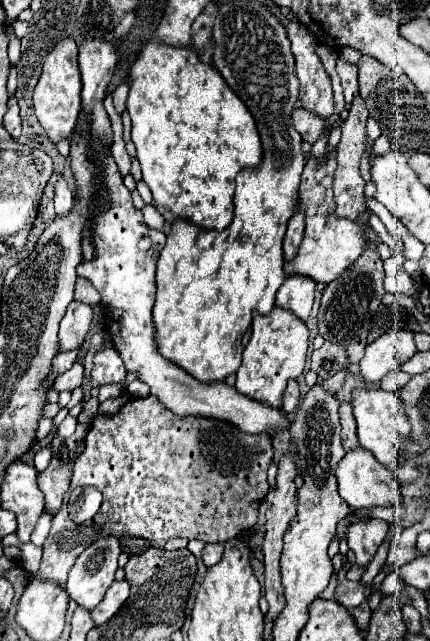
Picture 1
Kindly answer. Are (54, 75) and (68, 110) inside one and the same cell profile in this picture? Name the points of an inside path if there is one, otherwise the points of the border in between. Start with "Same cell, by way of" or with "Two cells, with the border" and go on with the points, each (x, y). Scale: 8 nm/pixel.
Same cell, by way of (64, 100)

